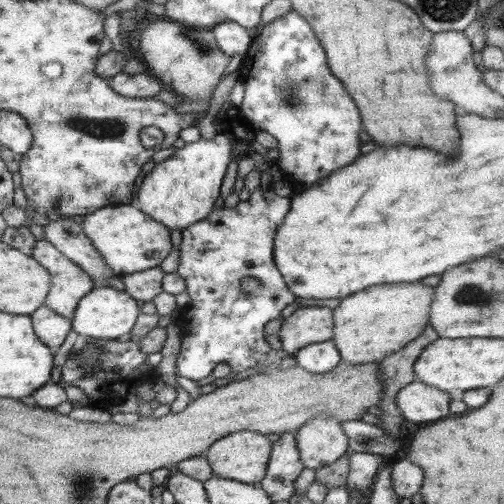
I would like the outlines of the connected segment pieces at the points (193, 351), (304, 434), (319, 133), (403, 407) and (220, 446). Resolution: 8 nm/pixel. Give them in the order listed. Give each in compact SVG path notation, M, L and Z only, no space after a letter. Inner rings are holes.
M260 186L251 193L248 201L239 201L234 208L214 209L204 221L182 230L183 242L179 246L180 261L176 272L185 280L190 301L181 309L178 317L182 337L175 365L180 376L202 383L211 379L211 372L218 364L227 364L234 373L259 366L264 374L286 370L297 364L292 355L274 350L264 339L266 323L279 318L280 312L297 297L287 287L287 281L276 268L274 257L275 234L290 210L290 199L291 196L276 195L272 187ZM247 276L259 280L259 287L251 293L242 288L242 281Z
M321 415L304 423L295 439L303 465L314 470L336 462L350 448L342 421L333 416Z
M292 9L290 12L284 14L279 19L274 20L273 23L264 25L260 34L256 35L252 41L251 48L245 52L243 61L239 66L239 81L244 85L245 96L242 106L240 106L239 113L246 125L251 125L254 130L268 132L271 136L276 138L278 142L279 155L276 165L286 174L287 182L293 186L296 184L300 190L304 188L313 187L322 179L327 179L328 175L339 168L348 166L355 162L354 158L360 157L360 112L356 108L356 104L352 102L352 98L348 96L348 92L344 90L342 82L338 78L334 78L328 70L328 63L326 62L326 54L322 50L323 46L320 44L319 37L316 36L312 24L306 20L304 15L301 15L297 10Z
M414 380L397 393L395 398L405 420L412 422L434 422L451 414L452 396L449 392Z
M252 431L233 432L212 443L204 456L216 477L242 481L244 484L259 483L267 474L267 464L271 460L273 442L269 436Z

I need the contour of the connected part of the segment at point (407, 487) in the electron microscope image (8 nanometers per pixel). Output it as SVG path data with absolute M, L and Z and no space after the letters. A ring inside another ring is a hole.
M400 459L391 467L391 481L395 493L402 498L411 498L422 488L423 468L408 459Z

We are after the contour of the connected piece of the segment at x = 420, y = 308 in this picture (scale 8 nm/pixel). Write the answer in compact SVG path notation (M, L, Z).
M414 281L372 286L356 292L356 296L348 296L348 300L341 300L333 309L335 326L331 341L342 354L342 361L350 364L376 363L404 349L430 325L435 295L434 287Z

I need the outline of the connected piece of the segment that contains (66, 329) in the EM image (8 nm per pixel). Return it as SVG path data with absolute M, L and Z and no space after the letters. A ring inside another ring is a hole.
M43 305L38 311L31 314L34 329L44 344L57 350L66 342L66 336L70 334L71 320L54 309Z

